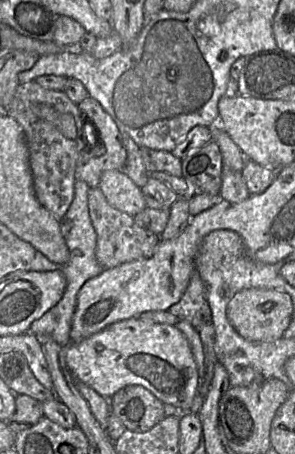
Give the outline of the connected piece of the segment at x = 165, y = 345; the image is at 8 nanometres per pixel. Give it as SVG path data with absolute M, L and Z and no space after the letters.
M139 316L112 323L98 333L91 335L81 342L70 343L68 346L66 346L66 364L75 380L88 385L105 398L112 397L117 391L128 385L141 385L152 392L160 401L165 404L165 406L173 406L178 410L179 413L188 412L193 403L194 397L196 396L197 387L200 382L194 355L186 336L177 327L175 327L175 325L156 323L151 320L144 320Z

